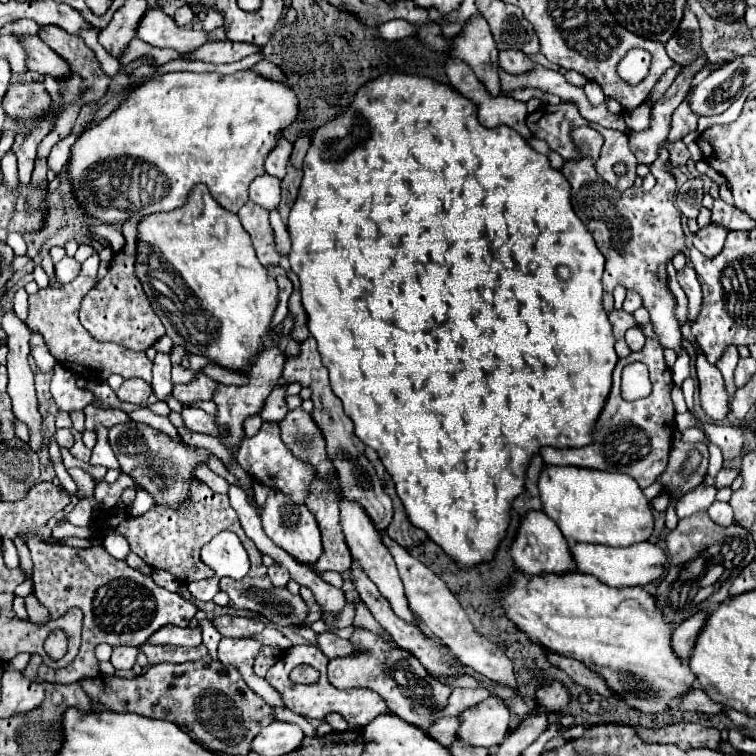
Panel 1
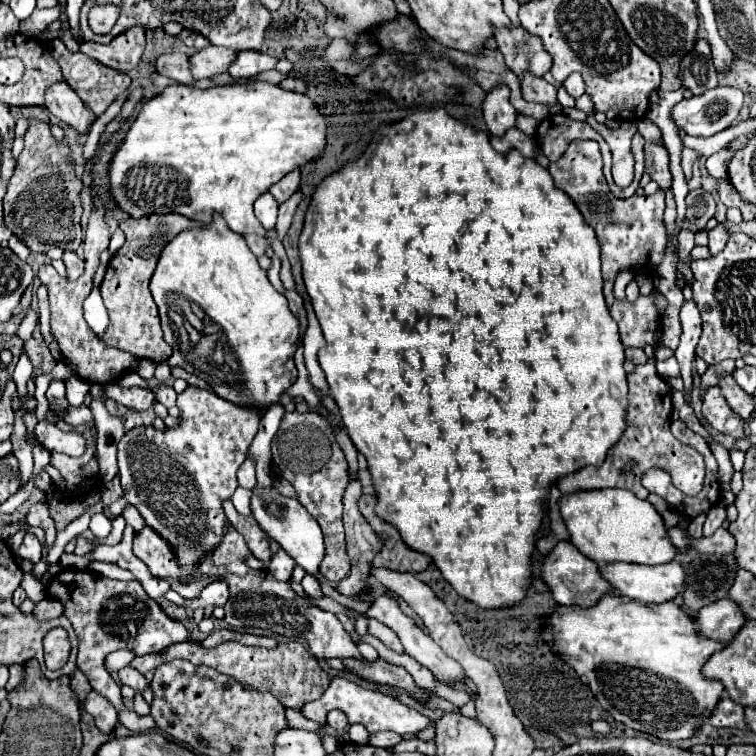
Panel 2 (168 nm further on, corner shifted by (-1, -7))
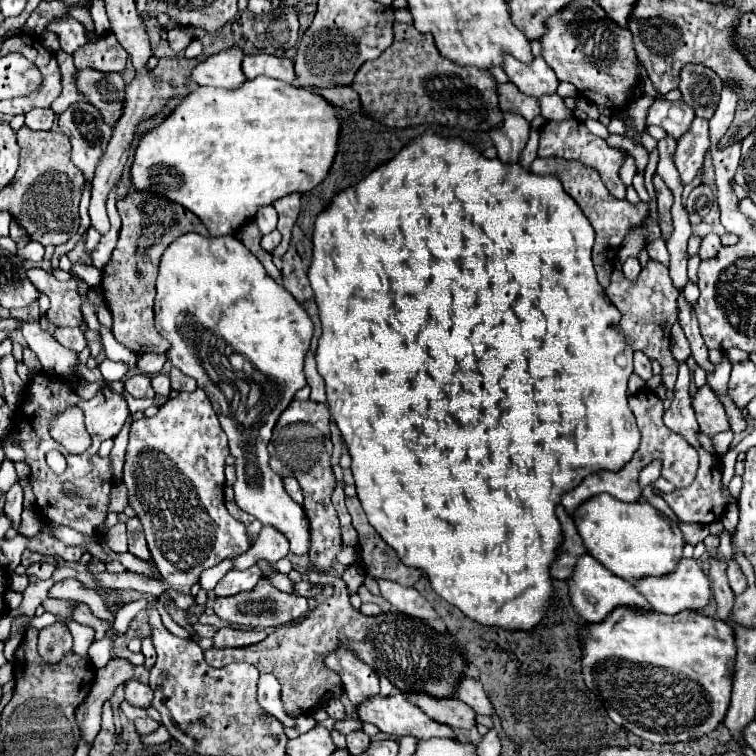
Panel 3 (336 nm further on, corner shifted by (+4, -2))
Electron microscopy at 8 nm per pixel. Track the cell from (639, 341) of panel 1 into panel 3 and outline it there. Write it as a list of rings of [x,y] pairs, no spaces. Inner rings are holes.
[[[634,352],[634,372],[642,380],[650,380],[652,378],[652,366],[650,366],[650,358],[646,354]]]

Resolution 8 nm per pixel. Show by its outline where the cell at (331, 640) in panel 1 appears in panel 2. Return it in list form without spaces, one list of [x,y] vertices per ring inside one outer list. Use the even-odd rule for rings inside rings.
[[[377,657],[373,661],[363,659],[363,663],[359,663],[359,659],[343,659],[343,665],[351,673],[355,673],[355,675],[359,675],[363,679],[369,679],[369,681],[375,681],[375,683],[387,683],[387,685],[393,685],[393,687],[407,689],[419,701],[425,701],[427,699],[425,697],[425,691],[415,685],[413,677],[403,667],[391,665],[385,659],[381,659],[381,657]]]

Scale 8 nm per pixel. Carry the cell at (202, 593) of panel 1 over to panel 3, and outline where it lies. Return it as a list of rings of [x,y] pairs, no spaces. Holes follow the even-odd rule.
[[[257,565],[242,570],[231,570],[216,584],[218,596],[234,596],[238,592],[246,592],[254,588],[259,579],[263,576]]]

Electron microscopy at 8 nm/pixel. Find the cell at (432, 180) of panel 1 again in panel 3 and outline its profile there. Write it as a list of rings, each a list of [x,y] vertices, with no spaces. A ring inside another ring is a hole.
[[[422,134],[418,140],[414,140],[410,146],[406,146],[402,152],[398,152],[390,162],[376,168],[368,178],[358,182],[354,188],[348,188],[340,192],[332,204],[318,214],[316,226],[314,226],[314,254],[312,254],[312,266],[310,266],[310,284],[316,294],[316,304],[320,310],[320,322],[322,322],[322,338],[318,342],[316,350],[316,362],[318,372],[326,382],[326,398],[328,398],[328,410],[332,420],[336,422],[344,444],[348,446],[348,454],[352,458],[352,476],[356,482],[356,492],[362,502],[362,508],[368,516],[368,522],[374,526],[374,530],[382,536],[382,540],[398,554],[398,558],[412,568],[418,568],[426,572],[430,578],[430,584],[434,592],[444,598],[448,604],[460,608],[470,620],[484,624],[484,626],[496,626],[504,630],[524,630],[532,632],[540,620],[550,612],[550,602],[554,596],[552,576],[550,576],[550,564],[558,558],[558,548],[562,544],[562,526],[556,516],[556,506],[560,504],[562,494],[574,490],[586,476],[596,474],[600,470],[622,470],[626,462],[634,456],[640,442],[640,432],[636,428],[636,420],[632,410],[628,408],[628,378],[634,372],[632,354],[634,350],[626,344],[622,330],[620,330],[620,312],[610,304],[604,288],[598,284],[594,266],[592,266],[592,244],[594,244],[594,228],[590,226],[588,218],[582,214],[580,206],[570,198],[564,190],[558,178],[554,176],[534,176],[530,170],[522,168],[520,164],[504,164],[498,158],[488,160],[484,158],[476,148],[468,146],[466,142],[458,138],[440,138],[438,134]]]

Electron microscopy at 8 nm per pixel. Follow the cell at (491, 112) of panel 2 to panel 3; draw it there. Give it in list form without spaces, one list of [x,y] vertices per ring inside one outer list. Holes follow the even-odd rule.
[[[504,112],[504,126],[500,130],[494,130],[490,136],[498,150],[498,158],[506,164],[516,164],[520,160],[522,148],[528,142],[530,126],[526,120],[518,118],[518,114]]]

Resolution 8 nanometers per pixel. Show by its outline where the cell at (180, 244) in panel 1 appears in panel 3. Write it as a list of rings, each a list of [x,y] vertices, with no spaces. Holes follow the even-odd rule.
[[[186,234],[180,236],[176,242],[168,246],[168,250],[162,256],[160,262],[160,274],[156,282],[156,328],[160,334],[170,342],[168,358],[172,366],[180,368],[186,376],[192,376],[198,382],[198,388],[202,388],[220,420],[222,430],[228,436],[230,442],[230,454],[236,458],[236,482],[234,482],[234,494],[236,504],[258,518],[262,524],[278,528],[290,542],[290,552],[302,556],[310,548],[310,526],[306,520],[306,514],[302,506],[298,506],[284,490],[282,476],[270,470],[268,466],[268,452],[266,452],[266,434],[260,434],[262,426],[268,422],[268,442],[272,436],[272,428],[280,414],[290,406],[294,400],[294,394],[306,386],[304,378],[304,358],[310,350],[310,340],[314,334],[314,324],[306,310],[294,302],[294,296],[290,296],[284,286],[276,284],[264,270],[264,266],[258,262],[258,258],[234,236],[220,236],[220,238],[206,238],[200,234]],[[240,354],[248,360],[248,364],[238,370],[230,364],[230,356]],[[256,390],[266,394],[266,402],[258,404],[256,416],[250,412],[254,404],[250,404],[250,392]],[[254,418],[254,424],[246,426],[246,420]]]

